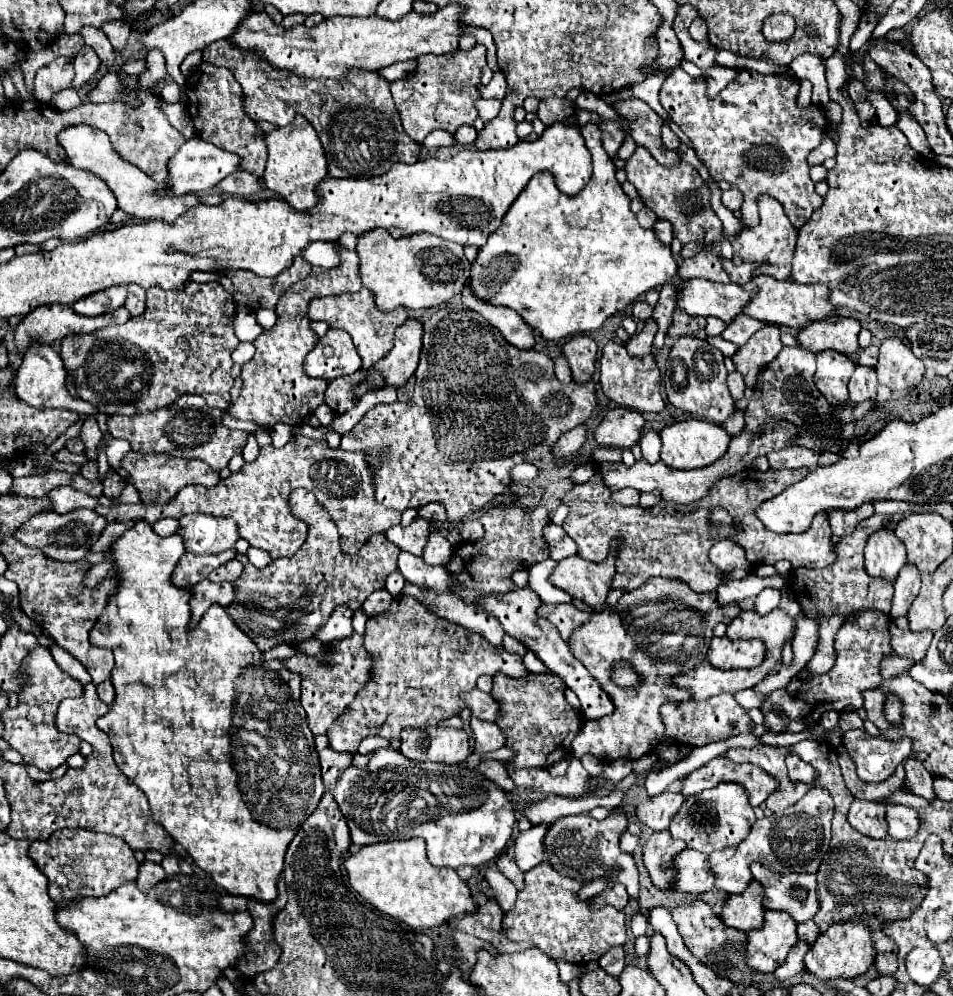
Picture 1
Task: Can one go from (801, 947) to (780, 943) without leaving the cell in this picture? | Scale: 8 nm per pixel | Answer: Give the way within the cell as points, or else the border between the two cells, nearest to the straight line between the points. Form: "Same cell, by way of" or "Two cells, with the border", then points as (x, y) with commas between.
Two cells, with the border (771, 976), (785, 962), (785, 959), (787, 958), (789, 951), (800, 940)

